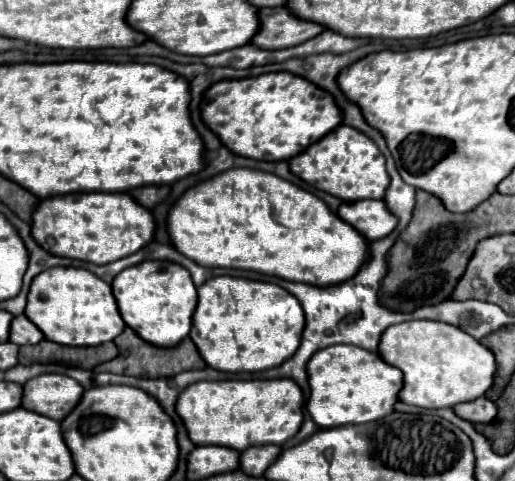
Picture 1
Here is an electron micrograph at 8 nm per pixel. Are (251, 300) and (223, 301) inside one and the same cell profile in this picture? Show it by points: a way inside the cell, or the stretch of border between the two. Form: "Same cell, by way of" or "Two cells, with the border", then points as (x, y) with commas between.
Same cell, by way of (227, 281), (225, 290)

